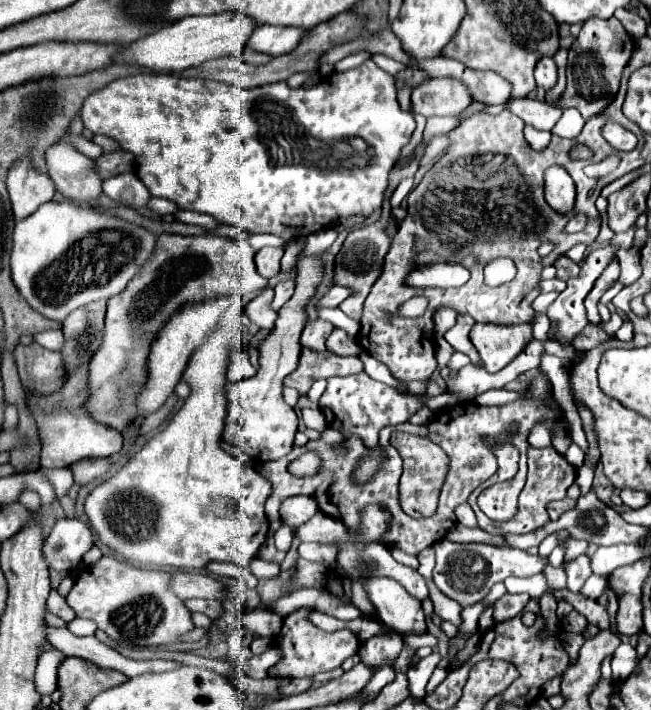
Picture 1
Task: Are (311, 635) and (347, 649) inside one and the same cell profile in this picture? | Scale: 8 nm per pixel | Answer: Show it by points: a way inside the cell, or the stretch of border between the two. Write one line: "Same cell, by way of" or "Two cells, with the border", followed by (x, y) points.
Same cell, by way of (338, 651)

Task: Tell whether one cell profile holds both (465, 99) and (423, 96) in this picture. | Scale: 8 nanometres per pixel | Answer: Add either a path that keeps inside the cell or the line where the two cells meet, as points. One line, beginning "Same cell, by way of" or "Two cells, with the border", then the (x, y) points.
Same cell, by way of (444, 107)

